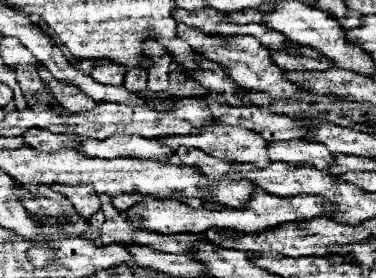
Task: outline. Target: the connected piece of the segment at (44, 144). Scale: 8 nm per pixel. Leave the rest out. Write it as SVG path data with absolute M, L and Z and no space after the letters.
M30 129L28 133L24 133L24 141L34 145L34 149L38 149L38 151L56 151L62 147L78 147L78 143L74 143L74 137L58 135L58 133L44 131L44 129Z

